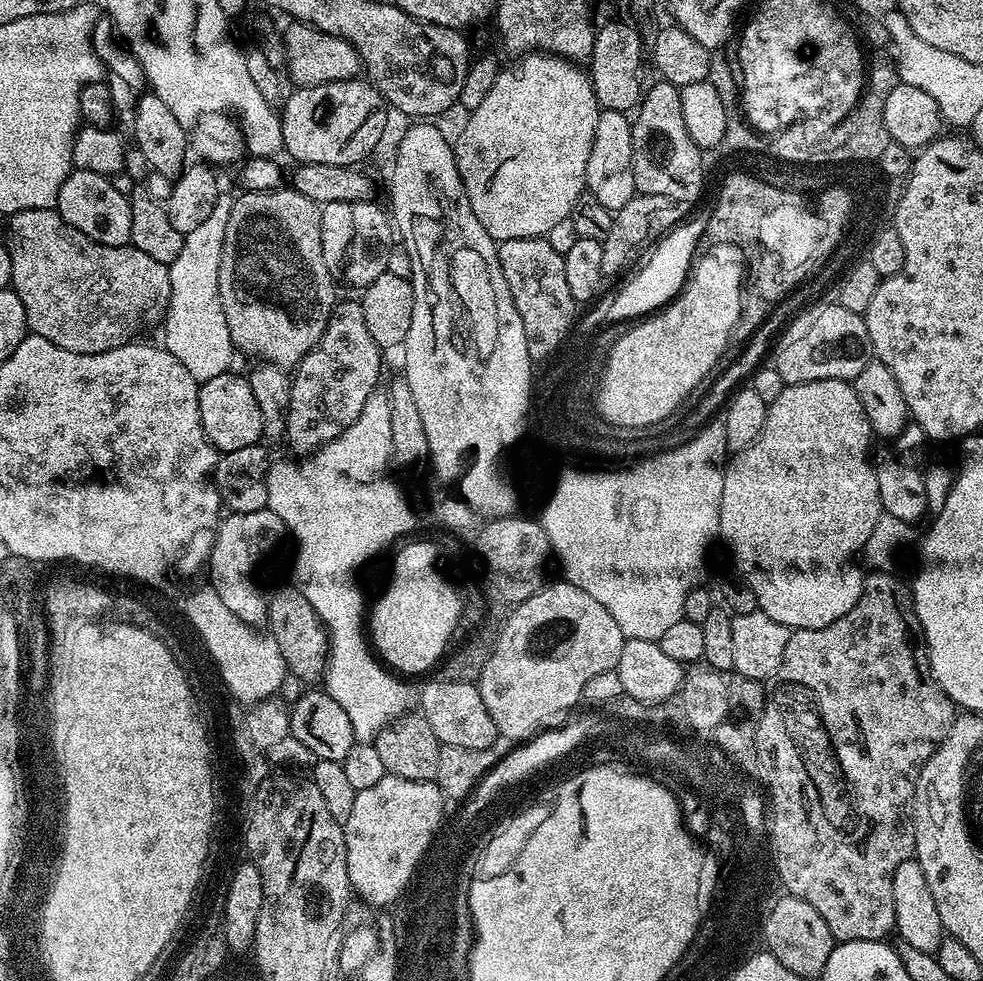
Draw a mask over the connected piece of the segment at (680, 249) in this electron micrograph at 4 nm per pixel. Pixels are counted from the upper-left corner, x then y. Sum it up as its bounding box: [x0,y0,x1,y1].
[607,216,704,323]

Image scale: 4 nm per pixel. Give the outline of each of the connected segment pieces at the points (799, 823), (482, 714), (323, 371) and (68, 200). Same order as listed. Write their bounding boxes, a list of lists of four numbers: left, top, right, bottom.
[[755,570,954,941],[418,678,498,750],[284,302,382,458],[54,167,130,246]]

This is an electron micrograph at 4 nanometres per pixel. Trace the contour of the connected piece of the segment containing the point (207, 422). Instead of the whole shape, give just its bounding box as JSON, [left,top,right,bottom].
[196,370,262,454]

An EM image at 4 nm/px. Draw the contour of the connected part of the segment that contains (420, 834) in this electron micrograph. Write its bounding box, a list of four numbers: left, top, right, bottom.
[342,774,444,903]

